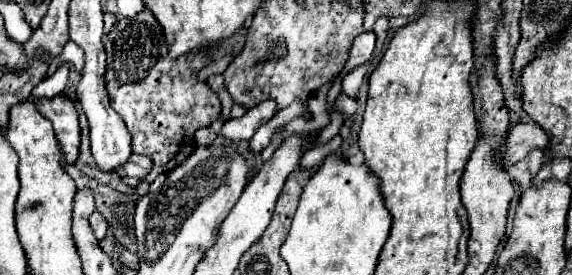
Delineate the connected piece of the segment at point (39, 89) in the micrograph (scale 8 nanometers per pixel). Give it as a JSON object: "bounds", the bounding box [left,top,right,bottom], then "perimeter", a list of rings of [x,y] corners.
{"bounds":[32,63,68,97],"perimeter":[[[68,63],[60,65],[52,77],[44,79],[44,83],[38,83],[32,89],[32,95],[34,97],[54,97],[54,95],[58,95],[58,93],[64,91],[66,81],[68,81]]]}

